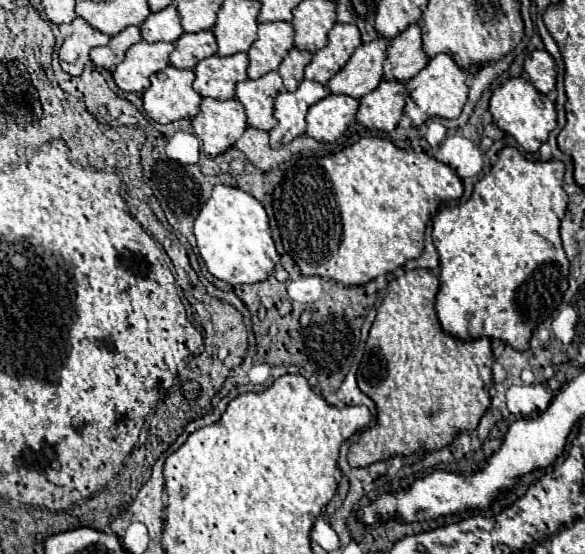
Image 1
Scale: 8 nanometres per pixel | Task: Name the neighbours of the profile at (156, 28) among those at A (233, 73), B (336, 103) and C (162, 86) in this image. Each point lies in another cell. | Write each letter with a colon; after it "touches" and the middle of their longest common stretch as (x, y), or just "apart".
A: apart
B: apart
C: apart

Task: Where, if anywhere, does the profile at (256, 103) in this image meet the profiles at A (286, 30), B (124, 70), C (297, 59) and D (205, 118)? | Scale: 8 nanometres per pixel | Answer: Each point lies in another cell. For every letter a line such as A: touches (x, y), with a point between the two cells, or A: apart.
A: touches (263, 74)
B: apart
C: touches (281, 78)
D: touches (244, 109)

